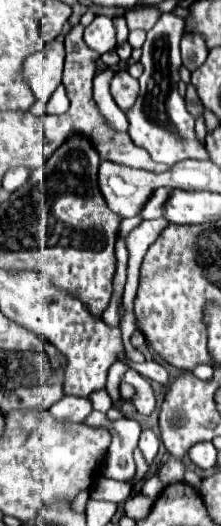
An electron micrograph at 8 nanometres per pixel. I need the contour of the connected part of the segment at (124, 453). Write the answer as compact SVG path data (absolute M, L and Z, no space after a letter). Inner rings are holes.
M91 412L89 418L85 418L83 424L89 424L89 426L94 428L105 427L111 432L113 444L111 444L107 460L105 460L103 476L127 482L135 474L133 450L137 446L139 434L141 434L139 422L131 420L131 418L119 418L115 422L109 422L105 418L105 414Z

